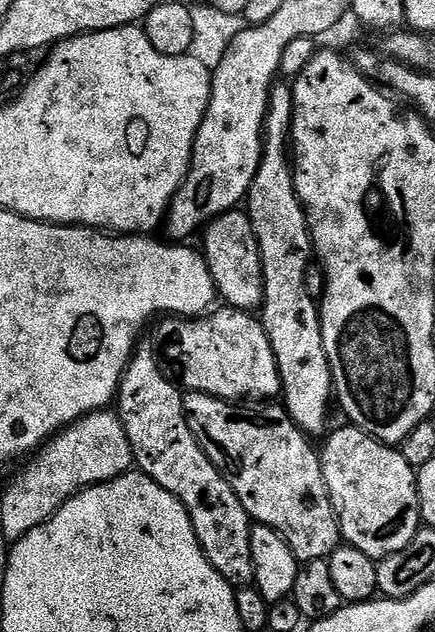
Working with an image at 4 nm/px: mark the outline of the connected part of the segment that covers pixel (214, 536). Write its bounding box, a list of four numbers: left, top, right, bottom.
[117,344,255,587]

